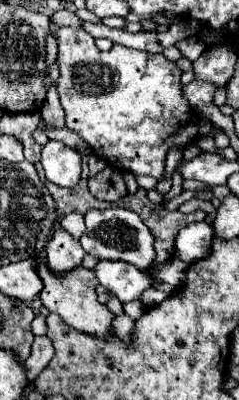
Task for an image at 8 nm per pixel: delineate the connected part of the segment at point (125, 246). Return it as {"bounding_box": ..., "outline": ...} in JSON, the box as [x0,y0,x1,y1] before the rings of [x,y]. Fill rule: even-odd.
{"bounding_box":[81,207,155,269],"outline":[[[109,207],[103,211],[91,209],[85,215],[85,225],[87,229],[81,237],[81,247],[85,253],[105,261],[125,261],[137,269],[149,269],[155,263],[155,237],[137,213],[123,207]]]}

